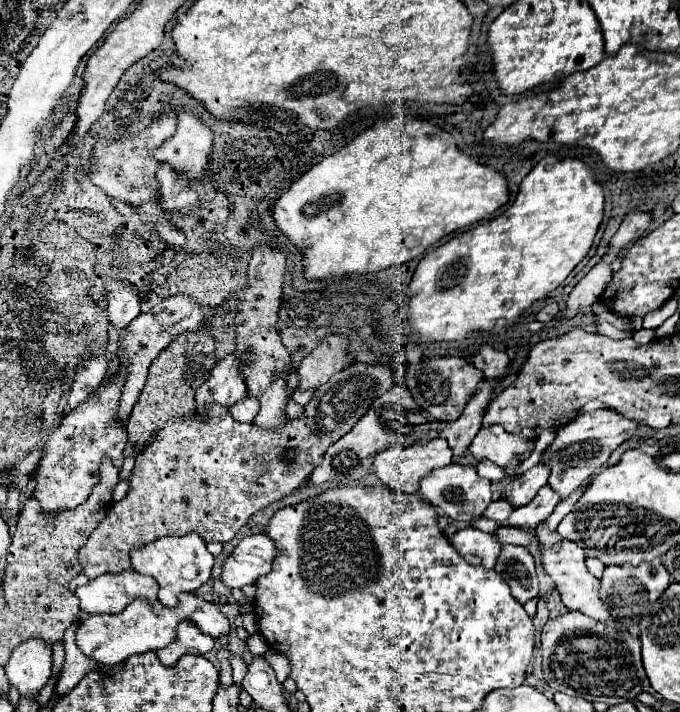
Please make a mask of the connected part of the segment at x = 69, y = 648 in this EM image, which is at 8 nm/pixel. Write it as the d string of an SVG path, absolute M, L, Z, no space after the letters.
M75 627L71 631L67 631L65 639L63 639L63 645L65 645L65 663L63 663L63 671L61 671L61 677L57 681L57 693L59 695L65 695L69 689L75 687L75 683L87 675L87 671L92 671L98 669L103 669L105 674L113 675L123 668L124 663L115 665L115 667L105 667L103 665L97 665L93 663L91 659L87 659L77 643L75 643Z

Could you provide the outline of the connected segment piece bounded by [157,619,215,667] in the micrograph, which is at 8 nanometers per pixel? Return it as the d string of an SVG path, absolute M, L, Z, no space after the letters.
M183 621L177 627L177 635L175 639L157 651L157 657L161 659L163 665L173 667L185 653L197 653L197 655L205 655L213 649L215 639L211 635L205 635L199 631L199 627L193 621Z

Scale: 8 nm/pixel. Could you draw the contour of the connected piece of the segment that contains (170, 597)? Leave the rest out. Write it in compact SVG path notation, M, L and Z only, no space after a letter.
M197 533L157 539L153 545L131 551L131 561L137 573L149 575L159 583L159 601L167 607L175 607L179 603L179 593L193 593L195 589L199 589L211 577L213 569L213 555L207 551L205 541L199 539Z

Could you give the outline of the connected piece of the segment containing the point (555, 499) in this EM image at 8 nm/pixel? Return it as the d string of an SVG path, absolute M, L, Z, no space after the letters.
M549 485L541 487L539 493L535 495L535 499L523 507L517 507L507 523L515 529L535 529L537 523L543 523L555 509L555 505L559 503L559 495L555 495L555 491L551 491Z

